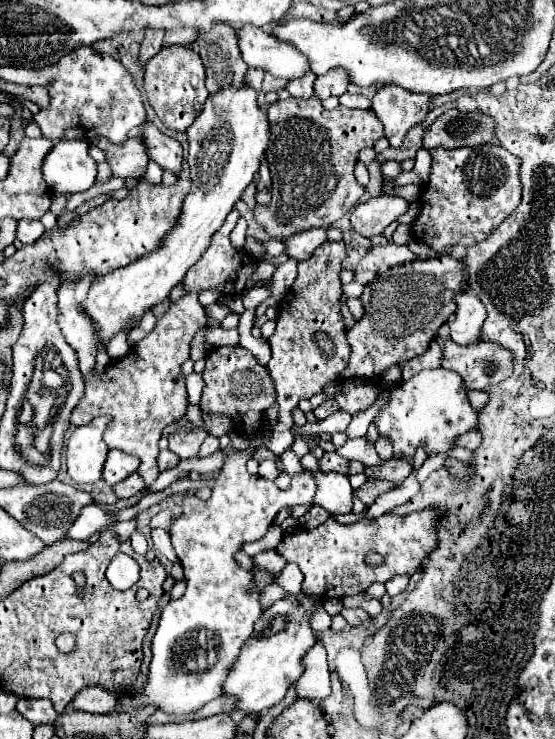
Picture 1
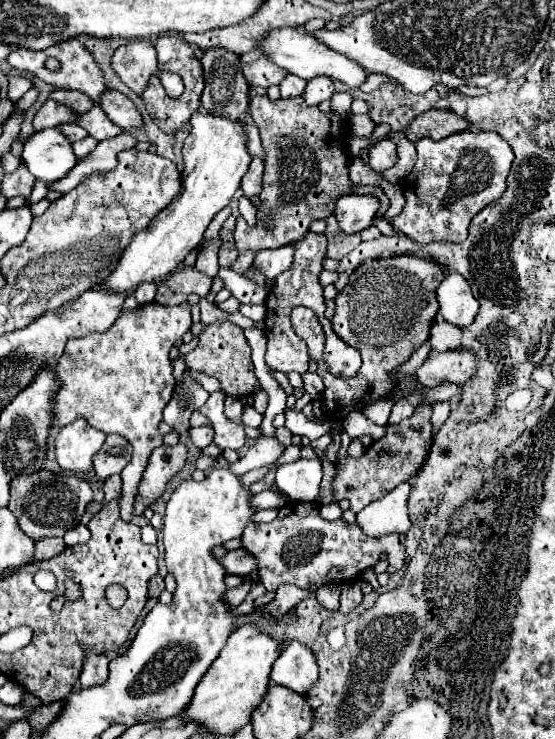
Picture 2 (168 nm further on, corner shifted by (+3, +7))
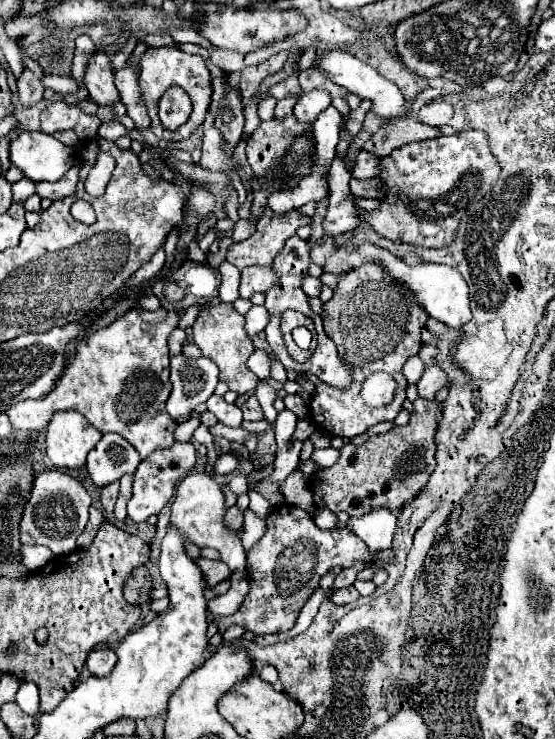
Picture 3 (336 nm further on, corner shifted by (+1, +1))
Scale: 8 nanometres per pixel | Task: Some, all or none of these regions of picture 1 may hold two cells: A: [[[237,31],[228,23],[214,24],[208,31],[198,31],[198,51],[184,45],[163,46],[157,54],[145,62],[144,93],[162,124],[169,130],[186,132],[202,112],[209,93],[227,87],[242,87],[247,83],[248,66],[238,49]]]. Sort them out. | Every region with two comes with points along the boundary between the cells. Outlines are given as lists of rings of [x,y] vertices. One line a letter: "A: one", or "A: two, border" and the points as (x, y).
A: two, border (197, 51), (203, 64), (205, 74), (204, 86), (209, 92)

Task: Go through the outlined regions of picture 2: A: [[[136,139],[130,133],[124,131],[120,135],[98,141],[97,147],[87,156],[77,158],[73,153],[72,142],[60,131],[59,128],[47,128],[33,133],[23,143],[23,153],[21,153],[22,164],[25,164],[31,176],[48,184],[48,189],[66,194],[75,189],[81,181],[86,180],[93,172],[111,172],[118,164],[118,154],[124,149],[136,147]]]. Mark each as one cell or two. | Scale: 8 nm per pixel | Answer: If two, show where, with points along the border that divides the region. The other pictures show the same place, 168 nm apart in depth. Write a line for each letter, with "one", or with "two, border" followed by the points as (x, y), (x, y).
A: two, border (78, 159), (64, 176), (48, 184)

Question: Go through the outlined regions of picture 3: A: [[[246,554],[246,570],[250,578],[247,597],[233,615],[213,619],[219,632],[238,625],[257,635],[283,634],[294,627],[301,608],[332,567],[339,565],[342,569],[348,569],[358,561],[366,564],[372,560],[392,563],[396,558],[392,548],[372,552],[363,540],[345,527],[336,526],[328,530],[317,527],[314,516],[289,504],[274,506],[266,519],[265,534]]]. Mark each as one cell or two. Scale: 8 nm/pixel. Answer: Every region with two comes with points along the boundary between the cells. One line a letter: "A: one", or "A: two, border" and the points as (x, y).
A: one

